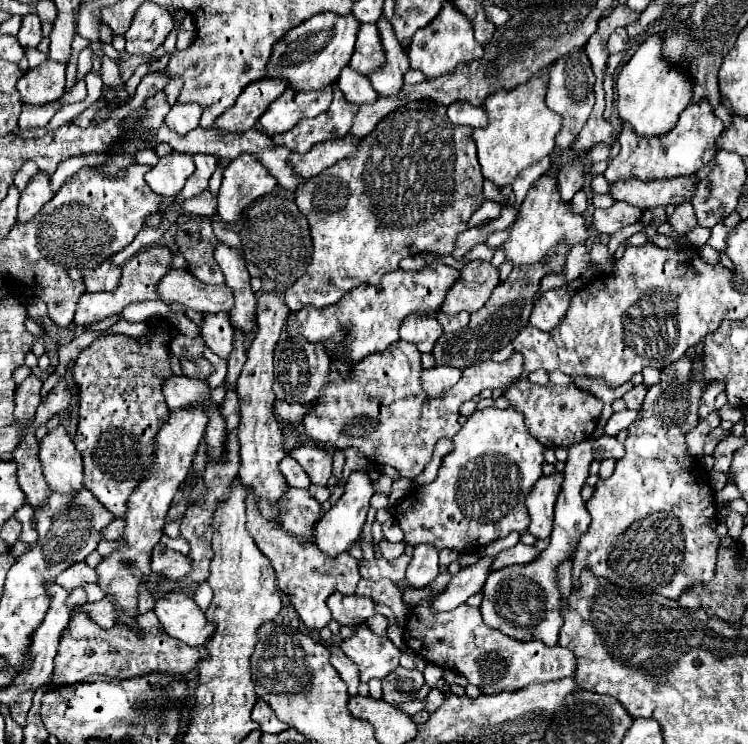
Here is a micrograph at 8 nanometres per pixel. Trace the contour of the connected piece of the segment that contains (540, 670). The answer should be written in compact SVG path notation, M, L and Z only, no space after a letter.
M424 601L410 609L406 627L404 627L406 645L428 663L434 663L442 669L456 671L468 679L468 683L480 687L482 693L500 693L500 691L518 691L534 683L558 681L562 677L574 675L576 657L570 649L560 645L546 647L542 641L516 641L488 625L484 625L480 609L470 605L458 605L448 613L428 611Z

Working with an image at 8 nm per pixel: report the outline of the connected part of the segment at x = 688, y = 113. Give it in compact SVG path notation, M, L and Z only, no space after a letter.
M700 101L694 105L688 105L684 113L680 115L676 127L660 137L638 137L630 129L630 125L624 125L620 133L620 153L608 163L606 171L602 173L608 183L614 183L618 179L666 179L666 177L680 177L680 175L692 175L700 167L704 167L714 155L716 155L716 137L724 131L724 125L720 119L716 119L712 107L708 101Z

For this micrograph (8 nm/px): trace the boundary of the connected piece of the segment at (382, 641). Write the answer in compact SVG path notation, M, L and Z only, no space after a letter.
M366 623L356 633L342 641L340 649L358 665L360 681L368 683L372 677L384 679L400 665L402 651L382 635L376 635Z

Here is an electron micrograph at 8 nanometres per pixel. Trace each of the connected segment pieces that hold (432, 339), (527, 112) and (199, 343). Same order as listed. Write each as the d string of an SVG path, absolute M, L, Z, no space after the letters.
M436 313L410 315L400 325L400 339L414 343L420 353L430 353L440 335L442 327L436 321Z
M532 77L530 81L518 85L518 89L492 93L484 101L484 109L488 113L488 127L474 129L474 143L478 147L478 161L486 179L494 181L498 187L512 185L516 175L548 157L554 151L554 139L560 133L562 117L548 109L546 101L546 83L540 77Z
M178 335L172 339L170 343L170 351L178 357L178 359L196 359L196 357L202 357L204 353L204 347L206 343L202 341L202 335L198 337L186 337L186 335Z

